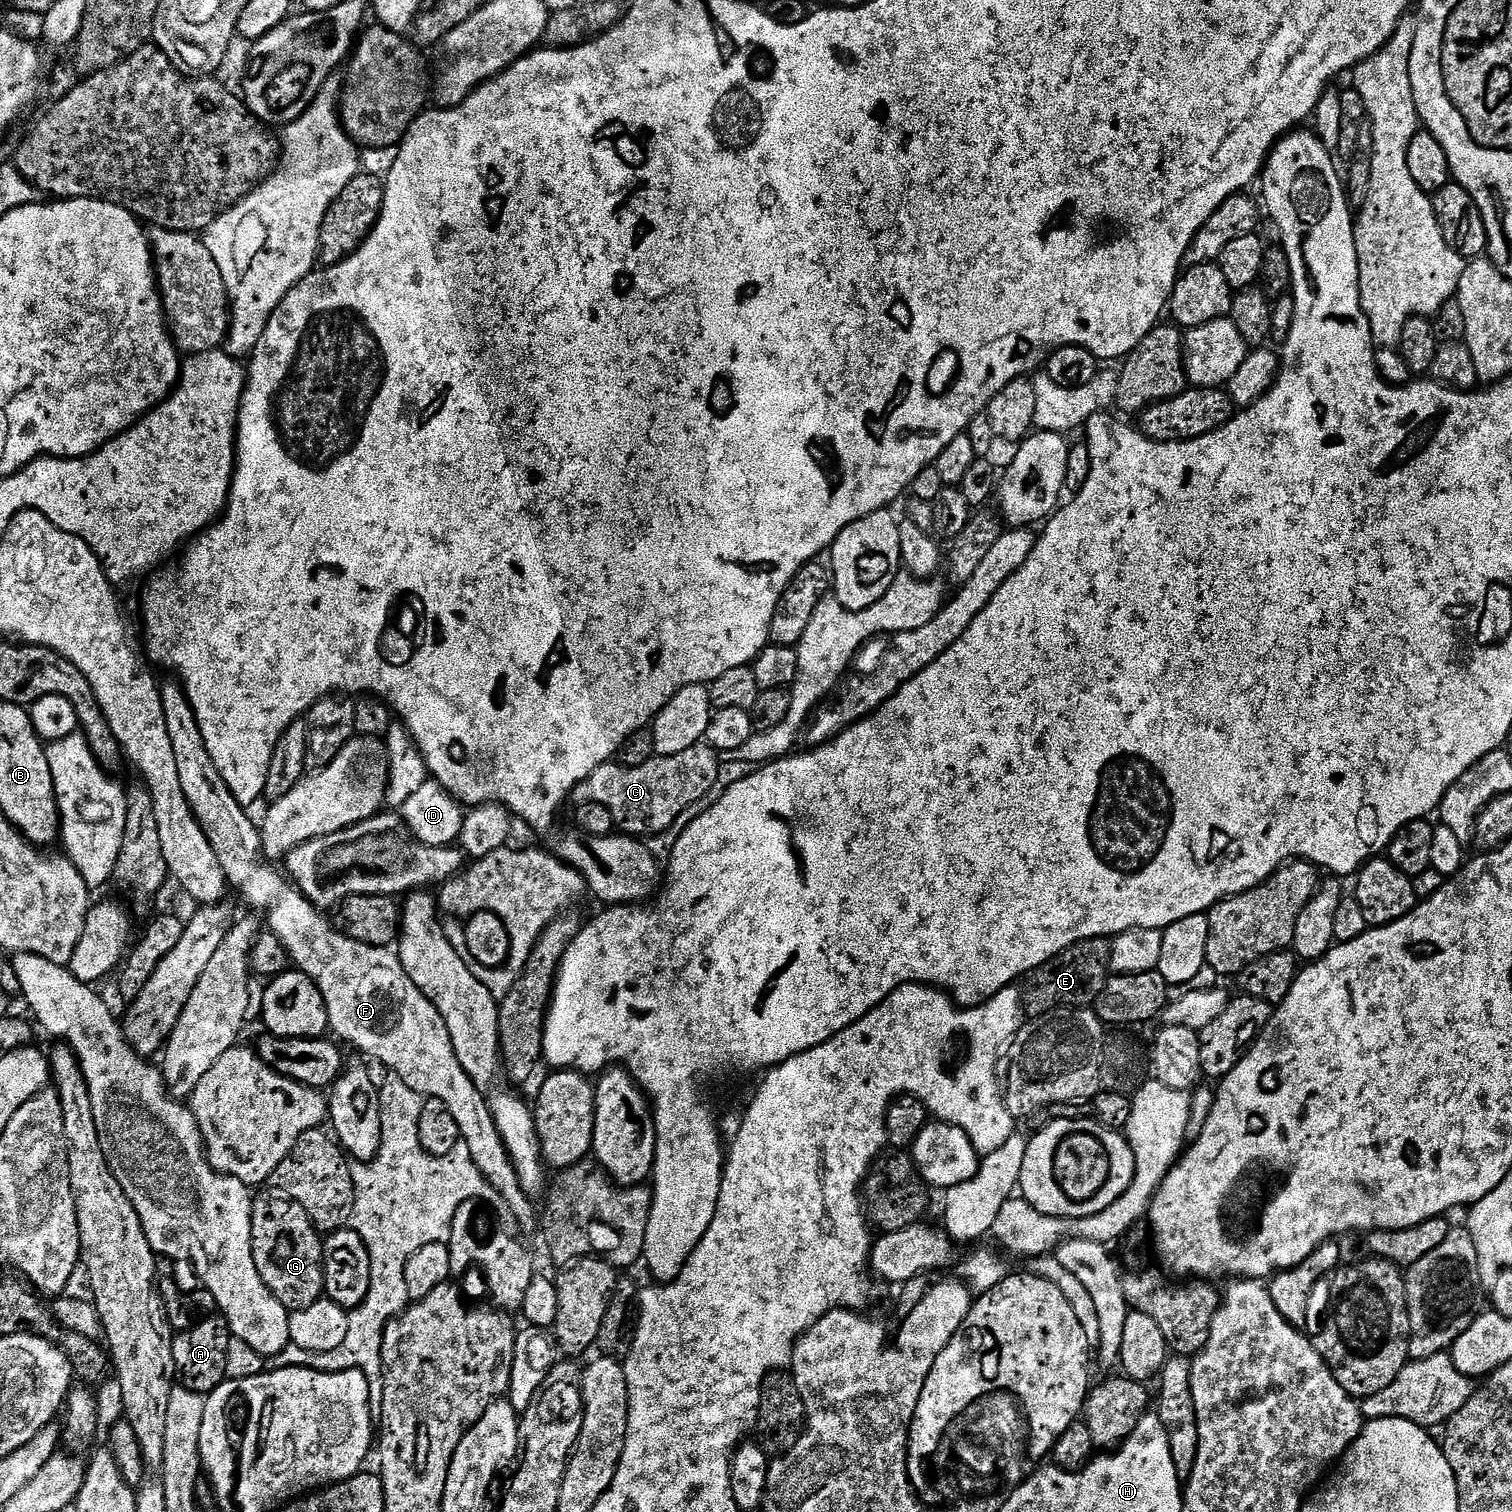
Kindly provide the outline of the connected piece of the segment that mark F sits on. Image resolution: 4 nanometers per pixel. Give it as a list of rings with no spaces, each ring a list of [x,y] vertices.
[[[173,682],[160,688],[160,700],[162,710],[165,714],[166,731],[170,736],[171,749],[174,750],[175,765],[178,766],[179,781],[182,784],[182,794],[186,796],[186,802],[192,807],[196,820],[200,823],[202,830],[213,847],[214,855],[218,858],[218,866],[225,872],[227,883],[240,891],[240,896],[252,908],[264,911],[268,915],[267,931],[272,932],[280,939],[282,946],[288,953],[289,961],[304,975],[309,976],[314,986],[322,994],[322,1002],[326,1006],[329,1029],[337,1032],[348,1044],[353,1044],[360,1052],[373,1056],[380,1064],[385,1064],[391,1075],[402,1078],[410,1090],[418,1095],[438,1102],[446,1102],[446,1110],[458,1122],[460,1138],[469,1147],[470,1156],[475,1166],[483,1174],[486,1182],[490,1184],[502,1196],[506,1205],[512,1211],[513,1221],[521,1224],[526,1231],[537,1231],[538,1208],[533,1201],[522,1190],[518,1182],[518,1174],[514,1170],[512,1161],[508,1159],[508,1152],[504,1149],[502,1138],[496,1129],[496,1123],[492,1118],[492,1109],[489,1101],[484,1100],[485,1093],[474,1081],[462,1070],[458,1058],[454,1054],[454,1048],[450,1042],[449,1031],[446,1024],[442,1022],[442,1014],[414,986],[412,979],[406,974],[406,970],[400,964],[400,957],[391,947],[375,948],[362,942],[354,942],[348,936],[343,936],[336,931],[331,923],[323,920],[316,905],[311,904],[304,895],[298,891],[283,875],[279,876],[271,868],[269,861],[262,857],[260,846],[260,829],[257,821],[248,817],[249,809],[236,801],[225,786],[223,778],[218,774],[214,762],[206,750],[206,744],[196,724],[196,715],[192,709],[192,703],[184,693],[179,683]]]

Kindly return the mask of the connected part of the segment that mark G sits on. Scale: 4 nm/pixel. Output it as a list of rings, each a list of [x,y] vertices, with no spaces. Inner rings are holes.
[[[283,1194],[271,1195],[257,1195],[252,1201],[250,1238],[254,1266],[284,1308],[305,1308],[325,1295],[322,1236],[298,1201]]]

